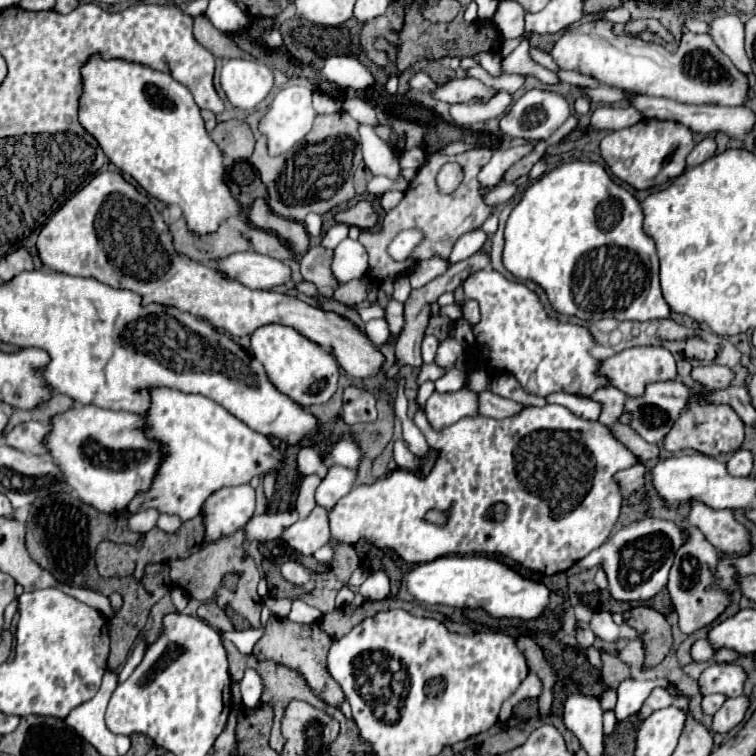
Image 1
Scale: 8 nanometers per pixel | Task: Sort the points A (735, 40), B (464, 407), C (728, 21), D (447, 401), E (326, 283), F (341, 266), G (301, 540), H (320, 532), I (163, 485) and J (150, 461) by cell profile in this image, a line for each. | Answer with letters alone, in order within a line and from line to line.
A C
B D
E
F
G H
I
J

